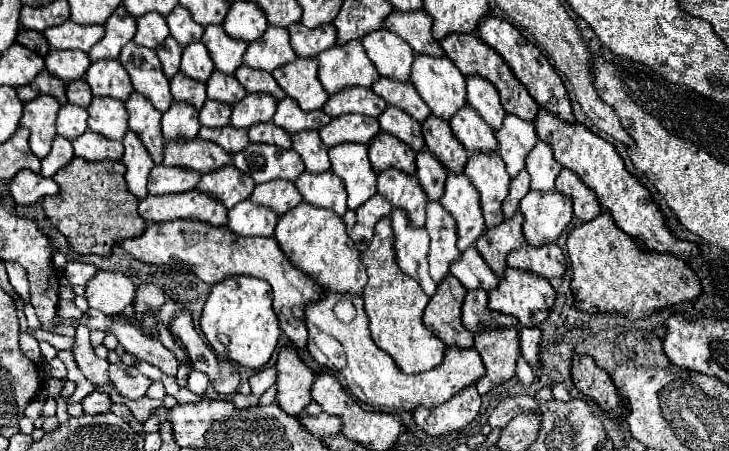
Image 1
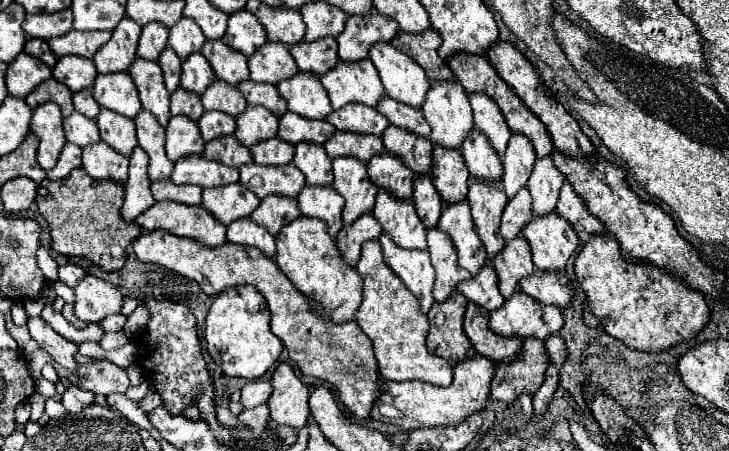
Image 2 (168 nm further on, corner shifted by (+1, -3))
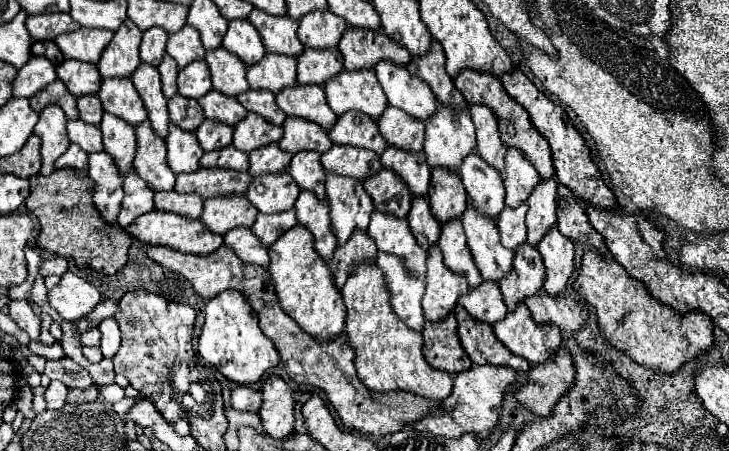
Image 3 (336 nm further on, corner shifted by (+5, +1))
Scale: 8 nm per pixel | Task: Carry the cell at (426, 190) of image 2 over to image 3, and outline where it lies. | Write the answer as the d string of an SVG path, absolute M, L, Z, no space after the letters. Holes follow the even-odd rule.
M414 198L412 200L412 210L408 214L408 224L410 230L416 238L416 242L420 246L424 246L424 250L428 250L430 246L434 246L440 238L440 224L438 220L432 216L426 198Z

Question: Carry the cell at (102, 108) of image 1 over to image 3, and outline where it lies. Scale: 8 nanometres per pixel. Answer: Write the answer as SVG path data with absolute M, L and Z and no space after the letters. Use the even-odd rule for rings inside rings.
M104 114L100 122L100 130L104 136L104 148L112 154L112 160L122 176L126 176L132 170L132 160L136 154L136 136L134 126L126 126L124 120Z

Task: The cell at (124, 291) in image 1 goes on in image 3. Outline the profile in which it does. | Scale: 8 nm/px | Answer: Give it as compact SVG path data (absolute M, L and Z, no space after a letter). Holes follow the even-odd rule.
M66 272L60 282L48 292L50 306L68 322L76 322L90 314L100 304L100 292L84 278Z

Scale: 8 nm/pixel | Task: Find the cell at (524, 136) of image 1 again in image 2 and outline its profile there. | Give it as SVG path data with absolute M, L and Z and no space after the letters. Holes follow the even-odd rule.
M512 134L506 152L502 154L502 186L508 198L512 198L522 186L526 186L530 178L530 170L536 162L534 148L530 146L530 140L524 134Z

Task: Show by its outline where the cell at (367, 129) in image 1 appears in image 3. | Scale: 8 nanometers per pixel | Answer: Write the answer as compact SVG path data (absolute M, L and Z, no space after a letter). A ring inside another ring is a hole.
M332 146L320 158L326 172L338 176L350 176L356 180L364 180L372 174L372 170L380 170L380 158L372 150L354 148L354 146Z

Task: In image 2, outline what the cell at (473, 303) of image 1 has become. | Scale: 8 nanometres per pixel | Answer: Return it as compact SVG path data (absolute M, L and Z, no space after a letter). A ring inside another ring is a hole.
M470 302L464 314L464 332L478 354L494 362L510 362L522 348L520 338L502 338L488 328L488 310Z

